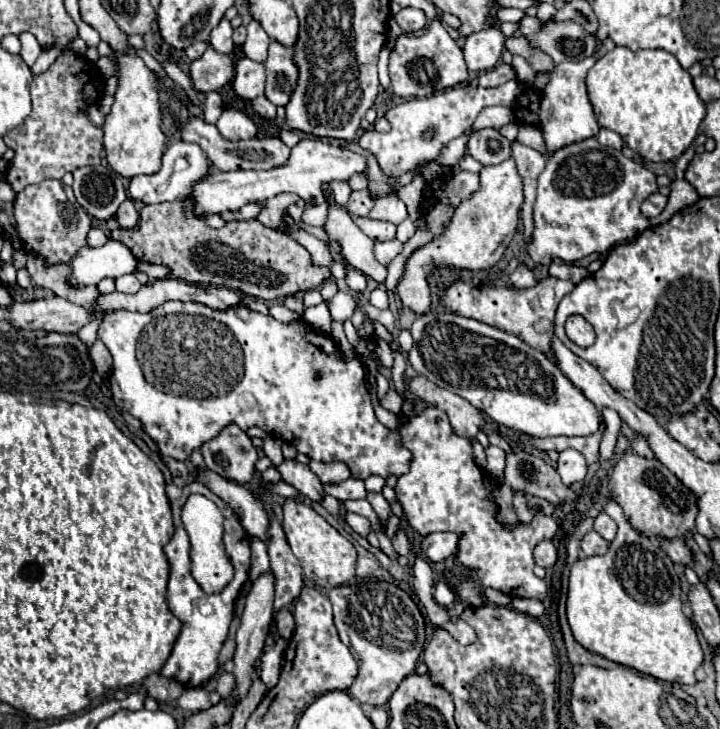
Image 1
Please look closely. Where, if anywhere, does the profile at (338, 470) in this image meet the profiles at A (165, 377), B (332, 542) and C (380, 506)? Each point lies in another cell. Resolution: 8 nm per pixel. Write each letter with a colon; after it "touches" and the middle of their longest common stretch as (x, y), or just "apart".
A: touches (335, 459)
B: apart
C: apart

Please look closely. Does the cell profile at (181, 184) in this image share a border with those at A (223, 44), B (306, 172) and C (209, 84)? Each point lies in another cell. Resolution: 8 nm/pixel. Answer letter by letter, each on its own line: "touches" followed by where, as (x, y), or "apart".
A: apart
B: touches (198, 181)
C: apart

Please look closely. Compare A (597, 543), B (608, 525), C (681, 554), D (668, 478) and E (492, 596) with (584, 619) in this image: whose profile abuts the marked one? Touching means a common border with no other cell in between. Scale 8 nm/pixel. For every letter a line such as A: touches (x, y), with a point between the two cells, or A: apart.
A: touches (598, 555)
B: touches (615, 535)
C: touches (665, 552)
D: touches (637, 530)
E: apart

